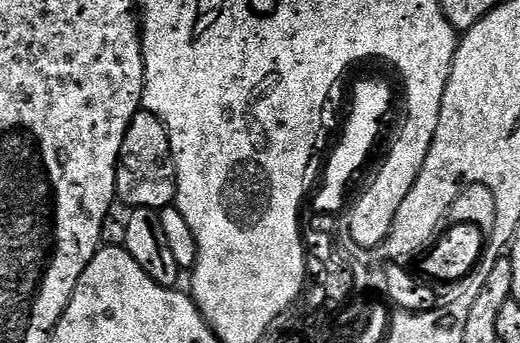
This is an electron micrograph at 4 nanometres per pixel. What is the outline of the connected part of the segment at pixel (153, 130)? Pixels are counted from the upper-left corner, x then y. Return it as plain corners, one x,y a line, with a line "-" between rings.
143,110
134,114
130,126
126,130
126,138
122,138
122,150
116,167
116,200
128,204
129,209
169,207
176,199
176,163
170,150
170,138
164,123
152,112

